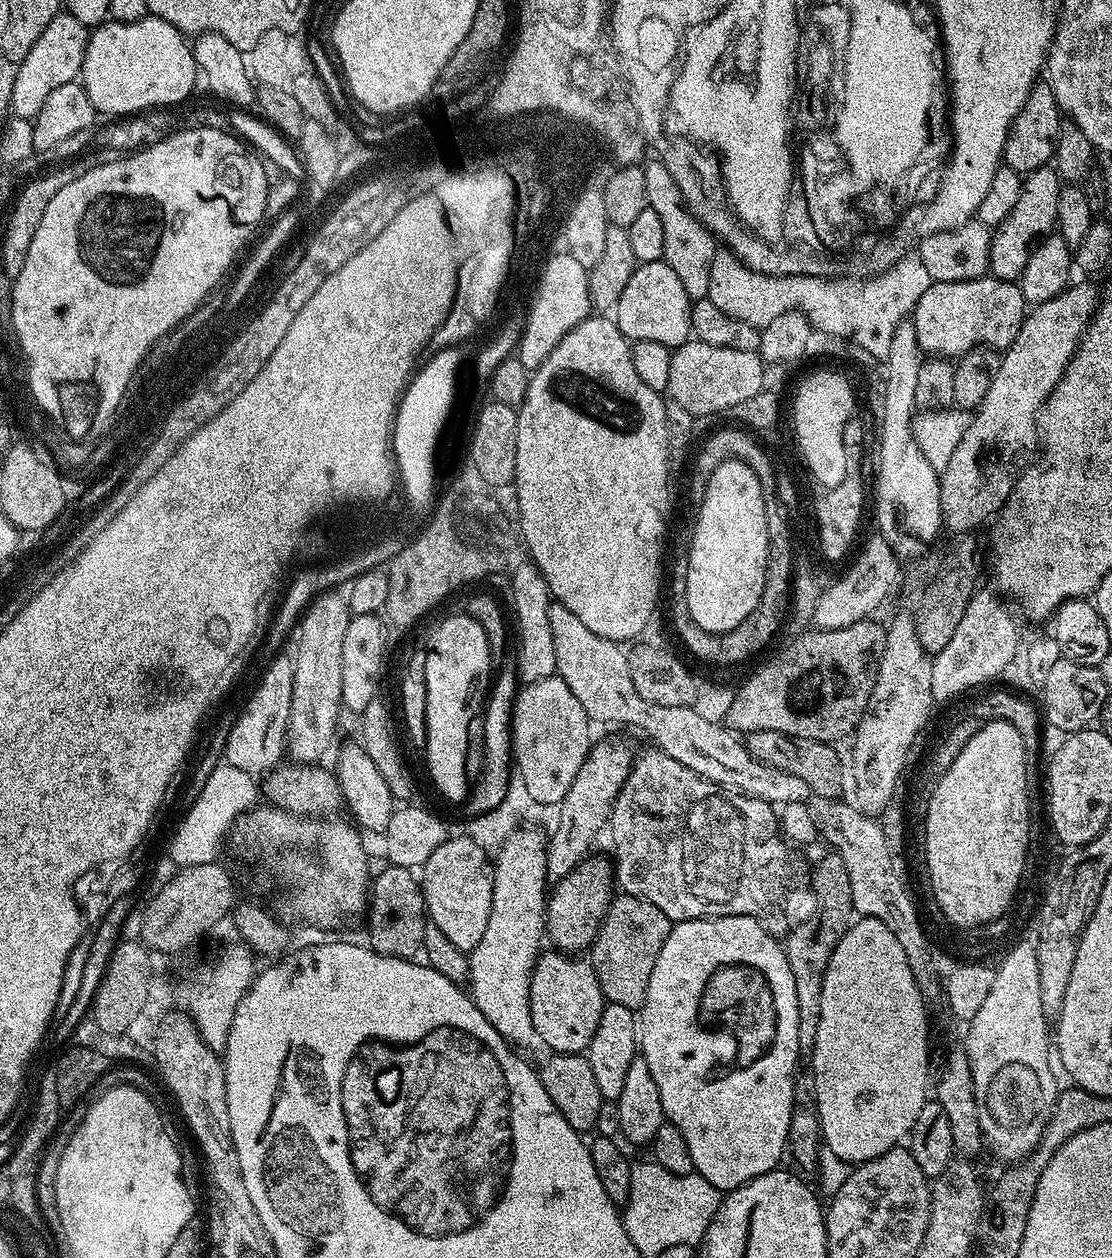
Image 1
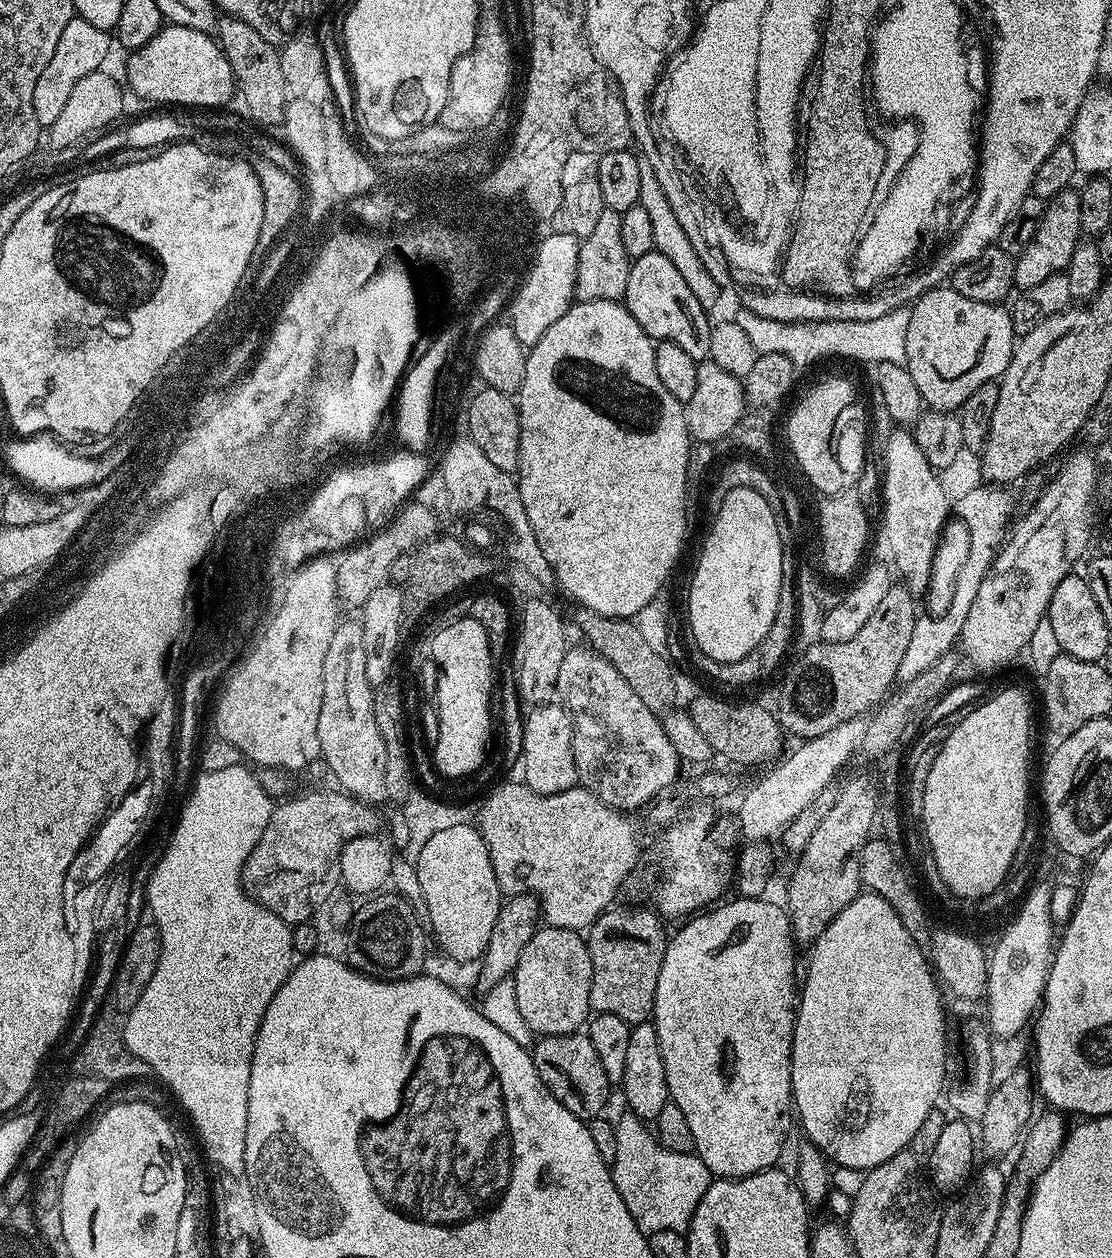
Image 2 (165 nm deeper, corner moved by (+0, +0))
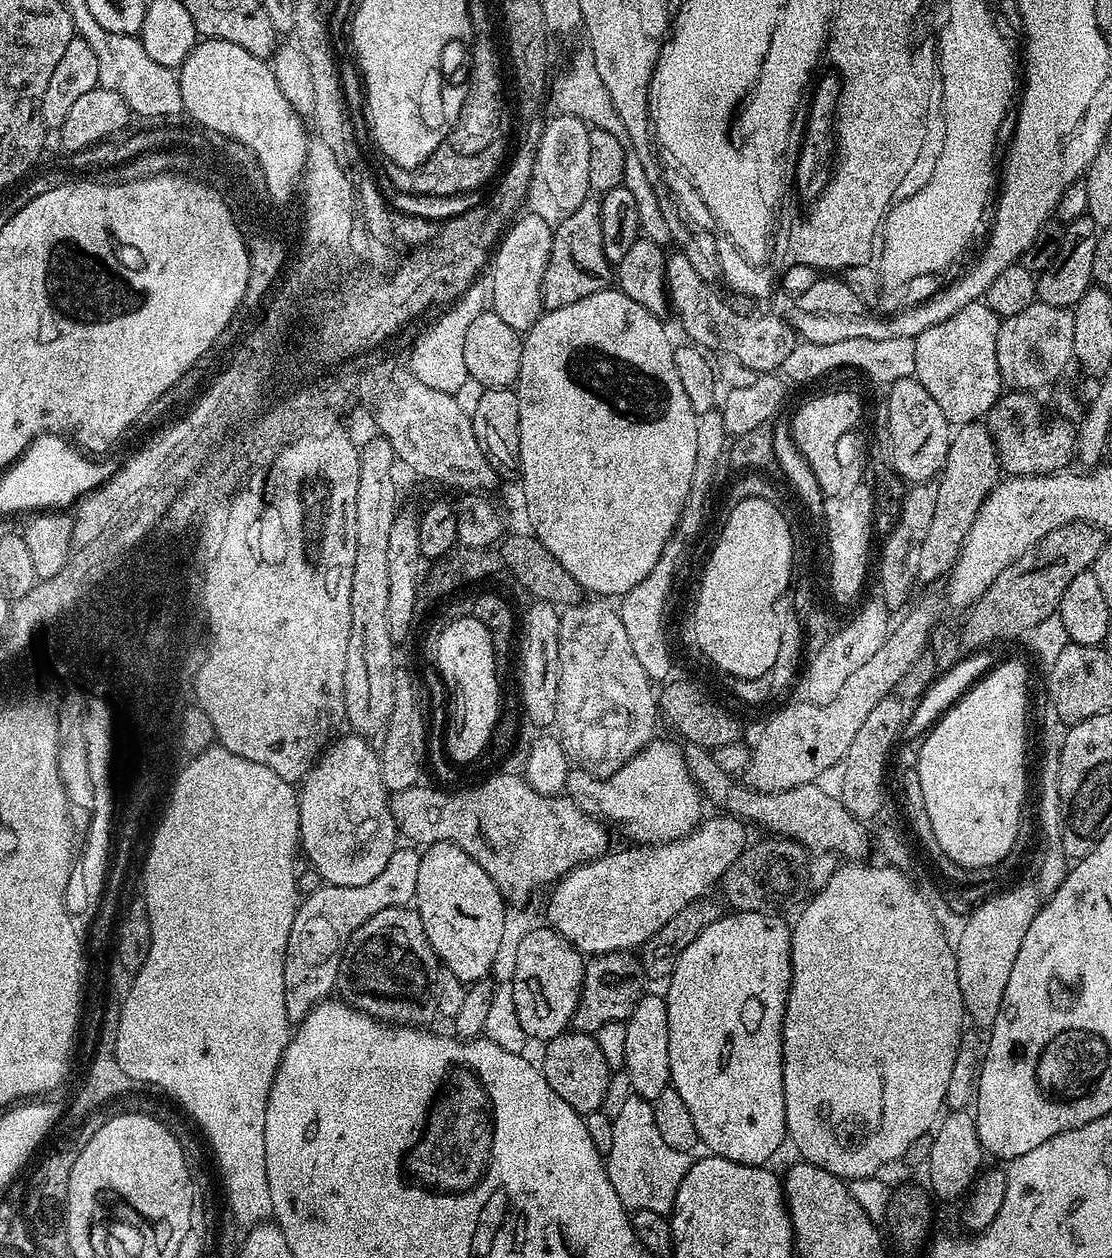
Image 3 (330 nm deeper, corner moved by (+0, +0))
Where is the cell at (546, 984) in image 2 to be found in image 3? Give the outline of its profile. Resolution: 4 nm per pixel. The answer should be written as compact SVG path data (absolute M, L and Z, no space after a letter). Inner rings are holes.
M551 926L532 928L516 944L516 965L512 968L512 993L518 1022L533 1041L547 1042L562 1035L571 1025L572 1015L584 988L585 953L579 952L565 936Z

